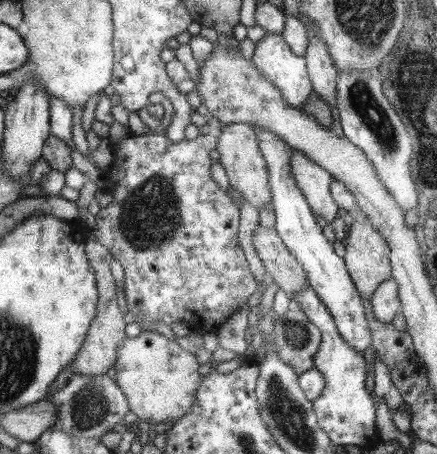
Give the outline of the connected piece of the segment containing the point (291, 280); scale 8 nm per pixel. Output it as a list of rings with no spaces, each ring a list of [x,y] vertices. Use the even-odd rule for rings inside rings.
[[[259,225],[254,232],[253,245],[269,281],[283,288],[288,296],[308,285],[309,280],[304,267],[292,256],[273,227],[264,228]]]

